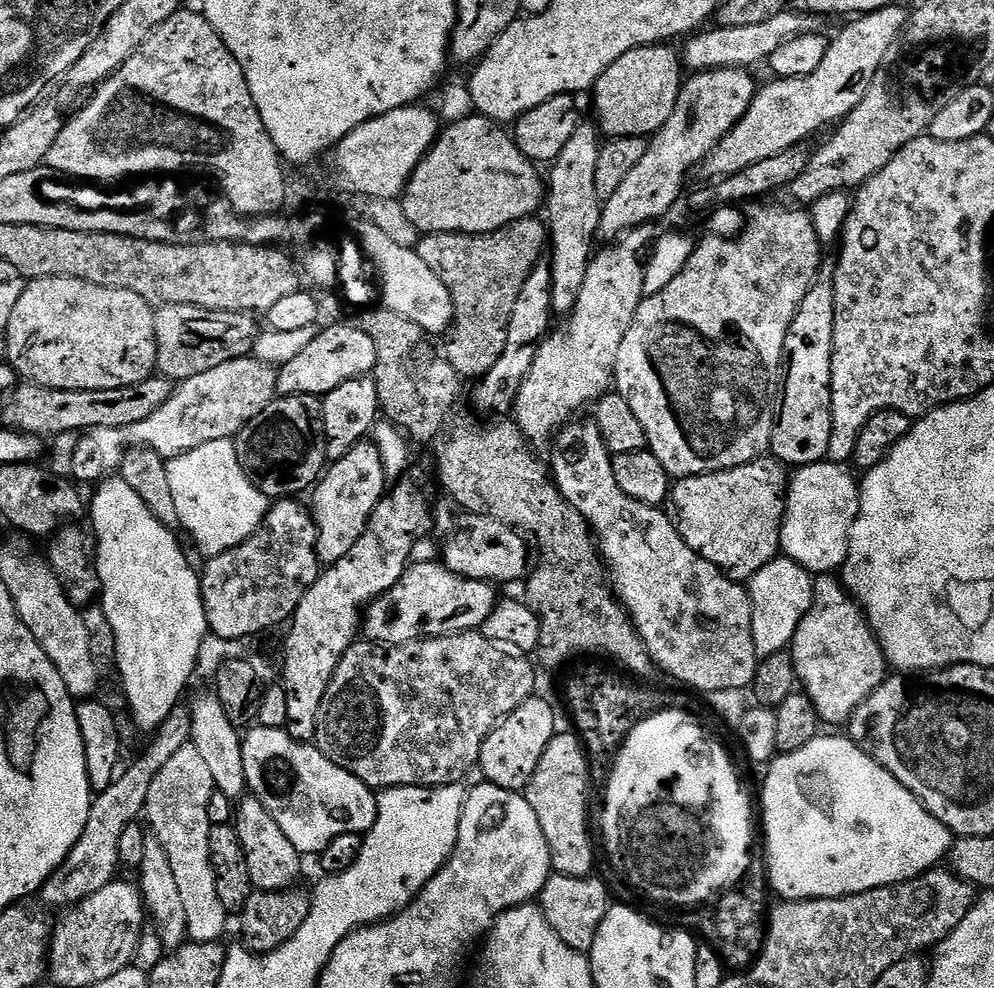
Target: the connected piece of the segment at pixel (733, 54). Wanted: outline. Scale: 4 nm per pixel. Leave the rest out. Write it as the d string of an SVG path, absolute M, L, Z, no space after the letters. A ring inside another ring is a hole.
M786 10L755 26L719 26L697 31L683 41L682 64L689 73L711 72L714 68L747 68L755 69L755 64L763 65L778 50L793 38L802 38L802 34L820 32L821 17L811 16L808 12ZM709 31L709 32L708 32ZM689 68L689 69L688 69Z

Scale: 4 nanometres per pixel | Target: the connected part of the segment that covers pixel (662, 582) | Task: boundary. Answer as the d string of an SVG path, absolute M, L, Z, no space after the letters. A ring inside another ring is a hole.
M594 422L576 423L565 424L551 441L550 475L556 481L562 498L582 514L598 537L600 555L607 567L612 590L638 630L653 665L673 676L680 683L677 685L688 690L697 688L700 694L749 687L756 673L758 657L747 587L730 579L721 568L690 550L676 529L673 517L663 507L655 508L622 494L618 482L614 482L613 453L605 447L598 426Z

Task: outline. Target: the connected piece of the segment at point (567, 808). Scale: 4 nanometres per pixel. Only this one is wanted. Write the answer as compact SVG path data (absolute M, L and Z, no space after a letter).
M571 731L563 732L553 736L550 746L546 746L542 762L538 762L538 770L534 770L530 778L526 795L534 814L538 814L538 826L542 826L553 869L566 876L591 877L596 852L588 833L588 754L579 736Z

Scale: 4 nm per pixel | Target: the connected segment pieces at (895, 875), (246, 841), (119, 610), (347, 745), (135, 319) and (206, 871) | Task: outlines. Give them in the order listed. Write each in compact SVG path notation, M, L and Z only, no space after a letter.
M817 734L802 750L794 750L777 755L775 759L767 765L768 773L764 776L764 840L768 843L768 864L766 863L766 876L770 881L770 888L785 901L794 900L821 900L822 898L842 898L843 896L853 896L862 894L866 890L874 890L882 886L891 884L901 884L907 880L915 880L916 877L924 872L931 872L933 868L941 863L940 859L949 855L954 843L954 837L938 818L934 818L927 810L920 805L920 799L894 774L890 774L882 765L864 752L853 740L848 739L847 735L824 736Z
M251 794L245 795L234 808L234 827L238 842L246 854L246 866L250 866L250 878L253 889L262 892L281 892L284 888L293 887L300 876L302 853L296 849L294 842L282 834L278 822L270 818L270 810L258 802Z
M105 478L95 485L96 493L92 496L92 524L91 531L94 533L96 541L96 565L98 566L98 574L100 580L100 605L105 610L108 622L112 625L112 630L116 636L116 665L117 675L122 678L122 688L127 697L128 706L132 712L132 718L135 724L145 733L151 734L156 731L157 726L166 718L166 714L170 714L170 710L174 710L177 704L181 703L184 687L188 684L188 679L192 676L192 671L196 668L196 659L200 656L200 647L204 644L204 635L209 635L208 619L206 618L206 610L204 609L204 599L200 593L200 576L192 569L190 561L184 557L184 552L180 549L180 544L176 541L177 533L166 527L162 522L158 522L158 518L154 518L154 514L150 514L150 510L146 506L146 502L142 502L142 498L138 498L138 494L134 494L134 490L130 490L130 486L126 486L126 482L119 478Z
M477 630L477 631L475 631L475 632L459 632L459 633L458 633L458 634L454 634L454 635L453 635L453 636L429 636L429 637L427 637L427 638L421 638L421 639L419 639L419 640L411 640L411 641L410 641L410 642L409 642L409 644L393 644L393 645L391 645L391 646L385 646L385 645L382 645L382 644L373 644L373 643L371 643L371 642L357 642L357 643L355 643L355 644L353 644L353 645L352 645L352 647L350 647L350 648L348 648L348 649L347 649L347 650L346 650L346 654L345 654L345 655L344 655L344 657L343 657L343 658L342 658L342 662L338 662L338 670L334 670L334 678L333 678L333 679L332 679L332 681L331 681L331 682L330 682L330 686L329 686L329 687L328 687L328 689L327 689L327 690L326 690L326 694L325 694L325 695L324 695L324 697L323 697L323 698L322 698L322 706L321 706L321 707L320 707L320 709L319 709L319 710L318 710L318 718L317 718L317 719L316 719L316 738L315 738L315 741L314 741L314 743L315 743L315 745L316 745L316 747L317 747L317 748L319 748L319 749L320 749L320 752L321 752L321 753L322 753L322 754L326 754L326 758L330 758L330 762L334 762L334 763L335 763L335 764L337 764L337 765L338 765L338 766L342 766L342 770L346 770L346 771L347 771L347 772L349 772L349 773L350 773L350 774L354 774L354 775L355 775L355 776L357 776L357 778L358 778L358 779L359 779L359 780L361 780L361 782L362 782L362 783L363 783L363 784L367 784L367 785L368 785L368 787L369 787L369 788L371 788L371 789L373 789L373 790L383 790L383 789L385 789L385 788L441 788L441 787L442 787L442 786L443 786L443 785L444 785L444 784L459 784L459 783L461 783L461 781L463 781L463 780L464 780L464 779L465 779L465 778L464 778L464 777L463 777L463 776L464 776L464 775L466 775L466 774L467 774L467 772L468 772L468 771L470 771L470 770L471 770L471 768L473 768L473 769L475 769L475 768L476 768L476 767L477 767L477 765L479 765L479 763L480 763L480 751L481 751L481 750L482 750L482 742L483 742L483 741L484 741L484 739L486 739L486 737L487 737L487 736L488 736L488 735L489 735L489 734L491 734L491 732L492 732L492 730L493 730L493 728L495 728L495 727L496 727L496 725L497 725L497 724L499 724L499 723L500 723L500 721L501 721L501 720L503 720L503 719L504 719L504 717L506 717L506 716L509 716L509 715L510 715L510 714L511 714L511 713L512 713L512 712L513 712L513 711L514 711L514 710L515 710L515 709L516 709L516 708L517 708L517 707L518 707L518 706L522 706L522 702L526 702L526 701L527 701L527 700L529 700L529 699L530 699L530 697L531 697L531 696L532 696L532 695L533 695L533 693L535 693L535 692L532 692L532 691L534 691L534 690L535 690L535 688L536 688L536 672L537 672L537 669L536 669L536 668L535 668L535 667L534 667L534 664L533 664L533 668L534 668L534 669L532 669L532 664L531 664L531 662L530 662L530 661L528 661L528 660L530 660L530 659L528 659L528 658L525 658L525 657L524 657L524 656L523 656L523 655L520 655L520 654L510 654L510 655L512 655L512 656L507 656L507 654L506 654L506 653L504 653L504 652L506 652L506 653L508 653L508 652L507 652L507 651L505 651L505 649L504 649L504 648L503 648L503 647L501 647L501 645L500 645L500 644L498 644L498 643L492 643L492 642L491 642L491 641L489 641L489 640L487 640L487 639L486 639L486 637L484 637L484 636L483 636L483 634L482 634L482 632L481 632L481 631L480 631L480 630Z
M82 278L28 280L6 329L7 363L21 381L67 392L118 390L151 380L156 372L156 314L134 290L114 290Z
M189 742L166 762L164 771L150 782L150 794L146 794L146 806L143 815L148 816L147 827L151 835L158 838L166 858L170 860L170 867L174 872L174 882L178 885L178 894L182 894L182 907L186 910L186 926L188 940L193 944L198 942L219 941L224 932L224 923L230 920L229 913L225 912L222 902L218 902L218 886L214 886L214 870L210 866L210 830L213 824L206 814L206 806L210 806L210 794L217 791L214 779L210 776L209 767L198 754L195 746Z

